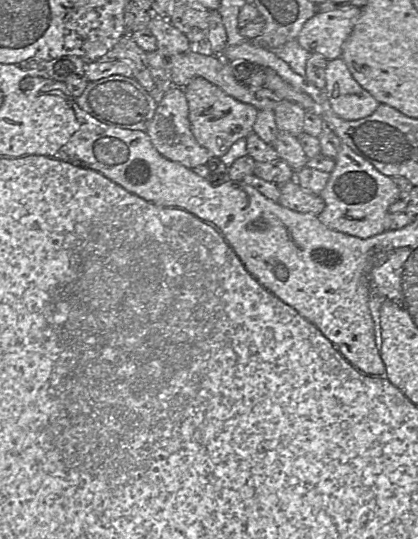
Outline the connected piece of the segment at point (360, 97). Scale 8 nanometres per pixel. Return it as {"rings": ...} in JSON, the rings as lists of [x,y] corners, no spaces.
{"rings":[[[341,59],[329,60],[325,71],[324,92],[333,112],[345,120],[371,115],[380,103],[353,78]]]}

